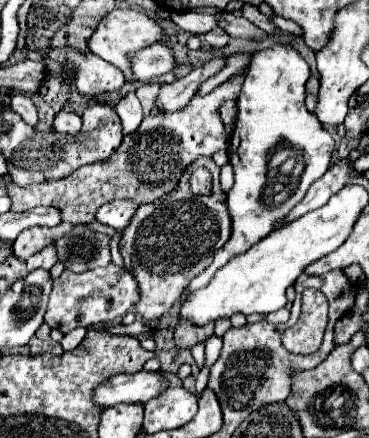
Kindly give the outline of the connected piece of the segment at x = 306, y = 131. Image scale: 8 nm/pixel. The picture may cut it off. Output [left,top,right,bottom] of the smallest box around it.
[189,46,333,290]

